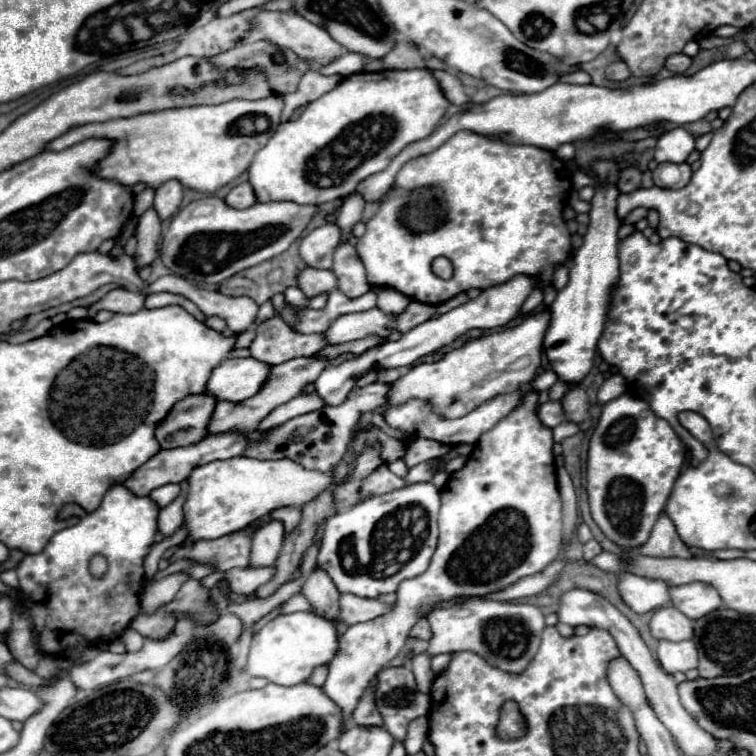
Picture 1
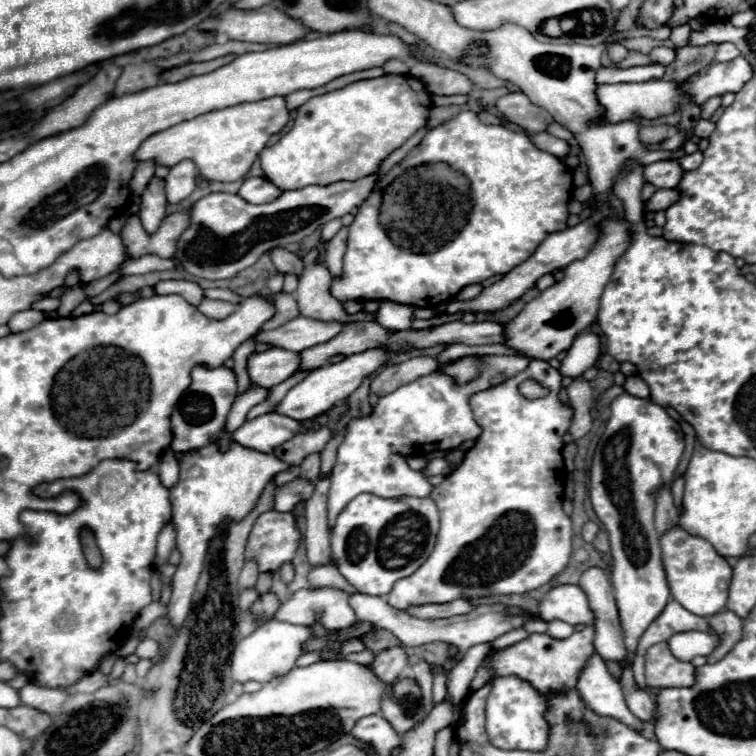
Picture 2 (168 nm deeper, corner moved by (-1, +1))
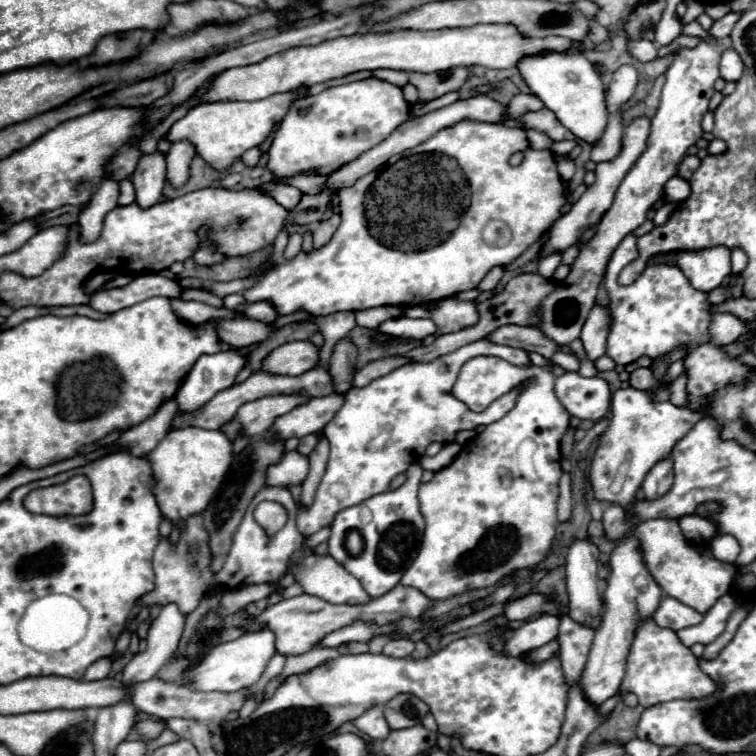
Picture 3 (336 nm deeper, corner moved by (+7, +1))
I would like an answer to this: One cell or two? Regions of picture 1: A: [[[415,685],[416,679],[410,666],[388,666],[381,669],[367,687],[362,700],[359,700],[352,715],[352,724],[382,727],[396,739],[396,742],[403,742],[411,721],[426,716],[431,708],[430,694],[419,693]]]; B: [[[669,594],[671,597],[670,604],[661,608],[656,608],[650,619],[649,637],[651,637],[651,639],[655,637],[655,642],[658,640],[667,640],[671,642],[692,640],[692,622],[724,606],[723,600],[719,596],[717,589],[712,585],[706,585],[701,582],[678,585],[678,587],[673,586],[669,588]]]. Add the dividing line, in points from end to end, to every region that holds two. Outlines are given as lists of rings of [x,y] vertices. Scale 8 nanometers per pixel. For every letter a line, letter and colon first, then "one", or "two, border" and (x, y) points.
A: two, border (375, 679), (372, 699), (384, 727)
B: two, border (670, 604), (681, 612), (692, 621)

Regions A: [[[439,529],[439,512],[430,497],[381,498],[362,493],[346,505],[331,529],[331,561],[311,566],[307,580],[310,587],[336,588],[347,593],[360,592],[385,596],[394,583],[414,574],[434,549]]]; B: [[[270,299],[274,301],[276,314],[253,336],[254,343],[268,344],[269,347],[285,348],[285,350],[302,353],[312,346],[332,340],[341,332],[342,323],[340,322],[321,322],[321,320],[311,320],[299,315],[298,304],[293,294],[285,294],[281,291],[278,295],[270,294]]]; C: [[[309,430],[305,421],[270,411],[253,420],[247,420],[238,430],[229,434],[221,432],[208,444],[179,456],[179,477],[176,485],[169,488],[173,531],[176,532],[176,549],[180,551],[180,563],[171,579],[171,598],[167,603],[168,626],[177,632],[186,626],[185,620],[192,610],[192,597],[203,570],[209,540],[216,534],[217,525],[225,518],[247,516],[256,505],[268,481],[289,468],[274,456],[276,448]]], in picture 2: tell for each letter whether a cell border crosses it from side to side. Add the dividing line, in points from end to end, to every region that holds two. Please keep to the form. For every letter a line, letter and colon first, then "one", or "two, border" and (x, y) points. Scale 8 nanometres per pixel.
A: two, border (332, 560), (339, 573), (356, 591)
B: two, border (299, 315), (293, 316), (273, 328), (263, 329)
C: two, border (218, 436), (221, 448), (225, 448), (233, 440), (247, 447), (273, 453)

